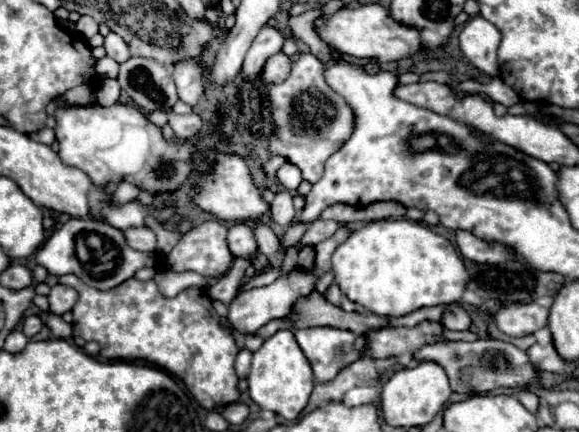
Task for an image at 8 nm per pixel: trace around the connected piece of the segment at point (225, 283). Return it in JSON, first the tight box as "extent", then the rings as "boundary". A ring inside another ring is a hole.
{"extent":[211,257,251,305],"boundary":[[[237,257],[235,263],[233,263],[233,267],[223,277],[219,277],[217,283],[211,287],[211,297],[223,301],[225,305],[231,305],[233,299],[239,295],[241,279],[243,279],[243,273],[245,273],[245,269],[249,265],[251,265],[251,259]]]}

